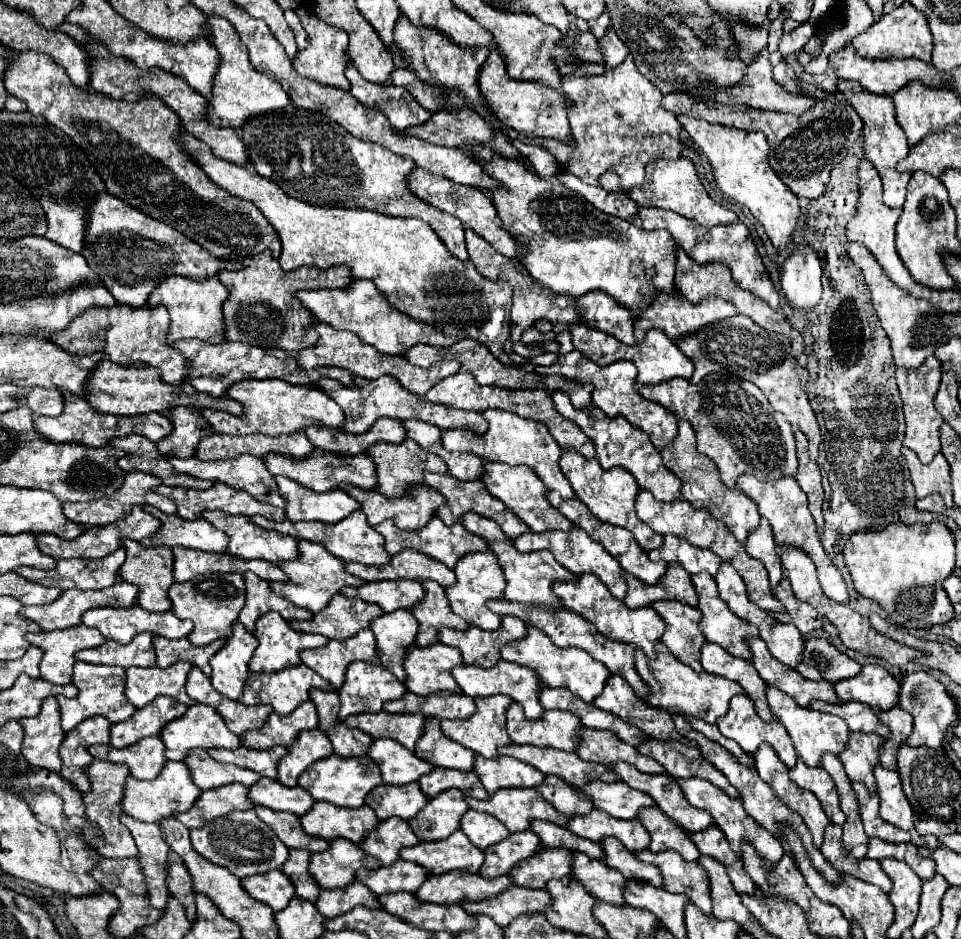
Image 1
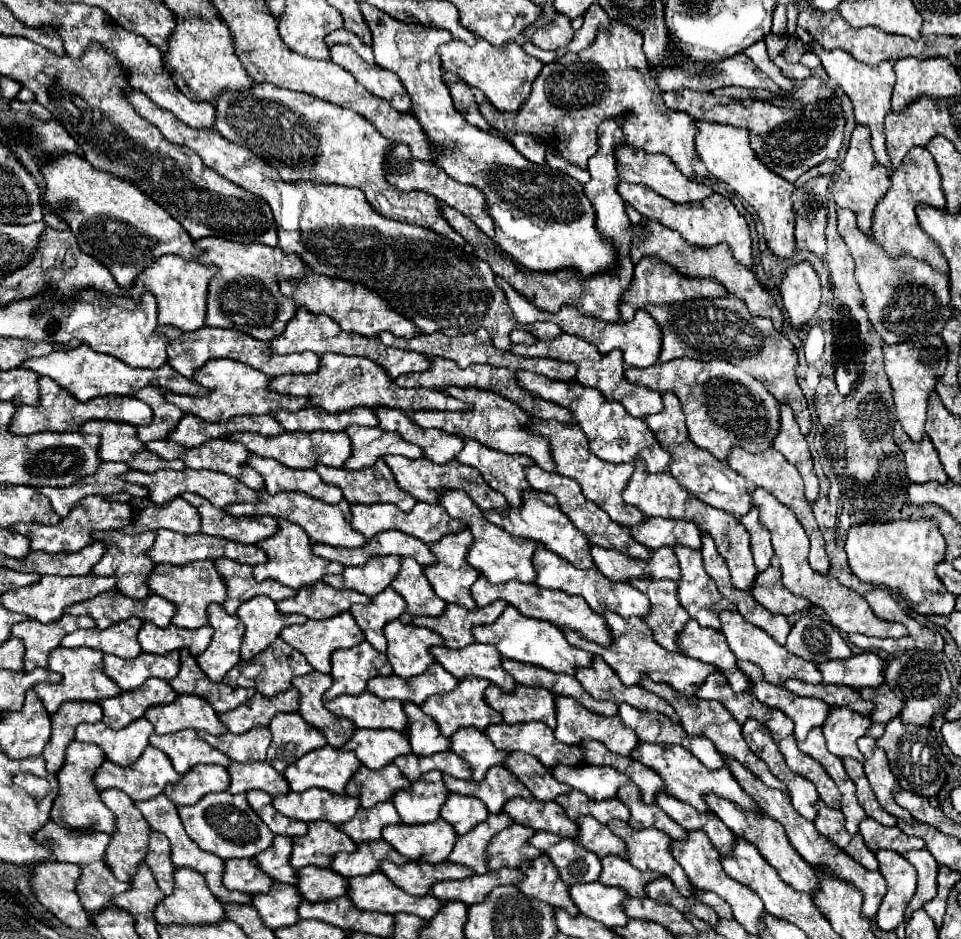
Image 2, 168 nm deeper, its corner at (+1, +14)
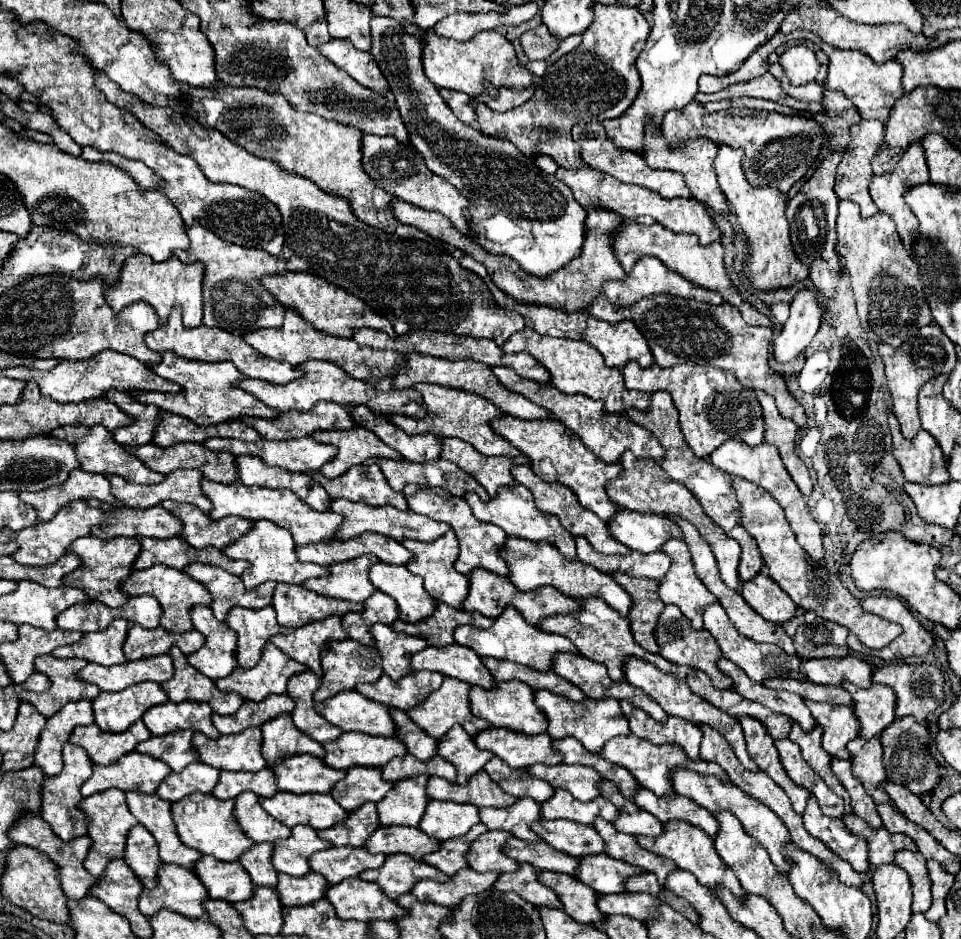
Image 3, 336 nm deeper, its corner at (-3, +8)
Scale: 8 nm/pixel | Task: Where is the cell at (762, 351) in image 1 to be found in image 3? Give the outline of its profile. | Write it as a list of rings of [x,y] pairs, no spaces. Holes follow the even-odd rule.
[[[650,296],[638,300],[636,304],[622,308],[624,318],[632,320],[640,332],[644,334],[654,362],[658,366],[676,366],[684,362],[694,364],[712,364],[720,370],[732,370],[740,384],[746,388],[764,390],[766,394],[774,396],[776,406],[784,418],[794,420],[800,428],[806,426],[806,412],[788,392],[786,382],[780,374],[776,374],[768,366],[768,346],[772,340],[772,330],[762,326],[748,326],[740,312],[730,304],[712,306],[698,300],[686,300],[676,296]]]

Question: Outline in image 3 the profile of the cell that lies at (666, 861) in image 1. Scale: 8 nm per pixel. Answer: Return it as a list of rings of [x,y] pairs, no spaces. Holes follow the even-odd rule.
[[[596,818],[594,828],[602,836],[604,852],[608,856],[612,856],[616,860],[630,862],[630,864],[634,864],[634,866],[638,866],[638,868],[642,868],[646,872],[656,874],[660,884],[664,884],[668,872],[676,870],[676,864],[672,864],[672,860],[668,860],[664,856],[656,856],[656,854],[640,848],[632,834],[618,832],[612,822],[606,822],[604,818]]]

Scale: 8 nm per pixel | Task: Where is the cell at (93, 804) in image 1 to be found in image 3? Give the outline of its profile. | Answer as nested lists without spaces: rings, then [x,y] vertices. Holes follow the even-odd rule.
[[[72,742],[64,744],[62,756],[64,756],[64,768],[62,768],[62,772],[56,774],[56,776],[44,776],[44,784],[40,786],[40,792],[42,792],[42,810],[40,810],[40,816],[50,824],[52,832],[58,838],[62,838],[64,842],[68,842],[72,838],[84,836],[84,832],[86,832],[86,818],[78,810],[78,802],[80,802],[80,786],[92,774],[92,762],[86,756],[86,752],[80,746],[72,744]]]

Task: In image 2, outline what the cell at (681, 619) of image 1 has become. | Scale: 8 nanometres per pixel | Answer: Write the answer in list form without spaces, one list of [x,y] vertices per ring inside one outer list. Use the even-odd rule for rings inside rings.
[[[634,578],[630,580],[630,584],[650,598],[652,614],[644,620],[654,630],[656,642],[670,652],[680,652],[680,646],[676,644],[676,634],[684,630],[684,622],[688,622],[690,616],[676,598],[676,582]]]

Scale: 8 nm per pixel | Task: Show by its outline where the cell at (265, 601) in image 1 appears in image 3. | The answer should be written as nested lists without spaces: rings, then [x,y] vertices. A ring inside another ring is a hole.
[[[188,564],[184,572],[194,580],[200,580],[200,584],[204,584],[208,592],[212,592],[210,610],[220,622],[226,620],[232,606],[244,606],[254,610],[268,606],[272,602],[272,592],[276,586],[276,582],[264,582],[260,584],[260,588],[246,590],[238,576],[208,564]]]

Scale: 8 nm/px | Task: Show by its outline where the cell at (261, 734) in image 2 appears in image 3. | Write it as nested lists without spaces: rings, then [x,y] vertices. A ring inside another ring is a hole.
[[[246,728],[242,732],[220,736],[216,740],[206,738],[200,732],[194,732],[192,742],[198,760],[218,770],[256,772],[266,768],[266,760],[262,758],[260,752],[262,746],[260,728]]]

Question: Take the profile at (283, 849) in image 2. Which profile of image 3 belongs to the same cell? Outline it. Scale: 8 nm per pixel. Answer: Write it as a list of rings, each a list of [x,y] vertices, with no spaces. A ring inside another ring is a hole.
[[[270,842],[254,844],[252,848],[248,848],[248,852],[244,852],[244,856],[240,856],[240,864],[246,868],[246,872],[250,874],[252,882],[256,886],[278,884],[278,874],[272,868],[270,856],[272,856],[272,844]]]

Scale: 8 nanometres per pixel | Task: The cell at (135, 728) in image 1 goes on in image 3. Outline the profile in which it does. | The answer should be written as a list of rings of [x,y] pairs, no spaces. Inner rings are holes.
[[[156,682],[136,684],[120,692],[100,692],[92,700],[94,722],[104,732],[124,732],[130,724],[142,718],[142,714],[156,704],[168,702],[164,690]]]

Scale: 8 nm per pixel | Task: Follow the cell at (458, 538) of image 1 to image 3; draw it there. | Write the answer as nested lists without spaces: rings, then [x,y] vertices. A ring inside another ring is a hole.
[[[332,500],[330,512],[336,512],[336,514],[342,514],[342,526],[340,526],[340,532],[336,532],[336,540],[348,540],[348,538],[354,538],[354,536],[360,536],[364,532],[378,532],[382,536],[388,536],[388,538],[394,538],[394,540],[406,540],[406,538],[412,538],[412,540],[420,540],[420,542],[432,542],[436,538],[440,538],[446,530],[448,530],[448,524],[444,522],[436,522],[428,516],[420,516],[420,514],[414,514],[412,510],[398,510],[394,506],[380,506],[380,508],[372,508],[372,506],[366,506],[366,504],[354,504],[350,500]]]

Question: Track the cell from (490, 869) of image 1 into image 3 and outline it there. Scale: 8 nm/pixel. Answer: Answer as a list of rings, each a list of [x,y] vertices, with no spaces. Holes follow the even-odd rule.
[[[476,824],[468,834],[440,842],[440,848],[436,852],[430,852],[428,856],[424,856],[422,862],[438,868],[440,872],[444,872],[448,876],[454,876],[460,868],[468,868],[466,850],[470,848],[472,840],[476,840],[482,832],[486,832],[486,826]]]

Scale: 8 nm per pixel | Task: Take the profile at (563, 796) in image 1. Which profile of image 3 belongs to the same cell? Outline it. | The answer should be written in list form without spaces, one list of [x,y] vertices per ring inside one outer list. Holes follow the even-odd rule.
[[[496,756],[492,760],[488,760],[484,770],[510,796],[516,796],[516,798],[530,796],[530,798],[534,798],[536,802],[542,804],[554,794],[554,788],[548,786],[544,780],[530,778],[526,770],[514,770]]]

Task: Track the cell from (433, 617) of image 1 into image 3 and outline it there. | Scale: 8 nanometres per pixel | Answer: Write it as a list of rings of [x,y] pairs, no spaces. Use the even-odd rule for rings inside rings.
[[[378,562],[370,568],[370,580],[376,590],[392,596],[398,604],[398,618],[404,622],[420,622],[436,608],[436,600],[422,588],[420,576],[412,574],[406,566],[392,566]]]

